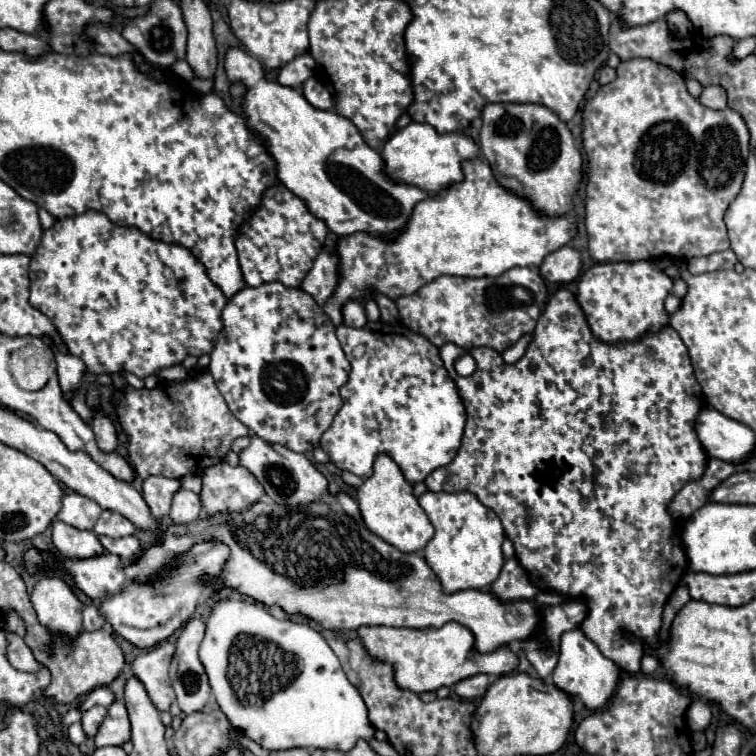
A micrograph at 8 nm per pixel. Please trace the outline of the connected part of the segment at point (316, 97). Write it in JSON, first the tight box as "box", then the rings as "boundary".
{"box":[303,78,333,110],"boundary":[[[315,78],[305,80],[305,84],[303,84],[303,96],[305,96],[305,100],[311,106],[315,106],[319,110],[333,110],[333,98],[331,98],[331,94]]]}

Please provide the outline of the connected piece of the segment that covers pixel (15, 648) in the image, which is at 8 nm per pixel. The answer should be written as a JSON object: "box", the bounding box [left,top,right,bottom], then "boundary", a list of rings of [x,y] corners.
{"box":[7,632,41,672],"boundary":[[[7,632],[7,658],[13,668],[23,672],[35,672],[41,668],[41,664],[35,662],[31,650],[27,650],[27,644],[23,642],[23,638],[13,632]]]}

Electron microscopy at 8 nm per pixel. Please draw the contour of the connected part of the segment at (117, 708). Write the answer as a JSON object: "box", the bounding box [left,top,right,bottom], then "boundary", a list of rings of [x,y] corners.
{"box":[93,700,131,748],"boundary":[[[117,700],[109,706],[109,714],[99,726],[93,740],[95,746],[101,748],[101,746],[123,746],[129,738],[131,738],[131,726],[127,718],[127,708],[121,700]]]}

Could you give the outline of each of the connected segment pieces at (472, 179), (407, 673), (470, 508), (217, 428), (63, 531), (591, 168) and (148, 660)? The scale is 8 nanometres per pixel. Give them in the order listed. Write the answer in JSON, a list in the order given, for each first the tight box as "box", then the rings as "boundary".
[{"box":[323,162,577,326],"boundary":[[[463,162],[465,180],[435,196],[421,200],[407,228],[393,242],[371,238],[369,234],[343,236],[337,244],[343,262],[343,282],[339,290],[323,306],[335,326],[343,324],[341,306],[347,300],[365,298],[363,290],[375,286],[389,298],[415,294],[419,286],[449,274],[449,276],[499,276],[513,266],[541,266],[545,256],[559,250],[577,236],[577,216],[545,216],[531,202],[503,188],[487,162]]]},{"box":[359,622,519,692],"boundary":[[[447,622],[441,628],[389,628],[389,626],[363,626],[359,628],[361,642],[375,654],[375,658],[383,658],[383,662],[391,662],[395,666],[395,682],[405,690],[435,692],[441,686],[453,686],[465,678],[475,674],[511,674],[519,660],[509,650],[509,646],[501,646],[493,652],[477,652],[473,648],[473,632],[457,622]]]},{"box":[419,490,505,594],"boundary":[[[427,490],[419,496],[419,504],[435,526],[435,536],[425,546],[425,560],[443,582],[443,590],[447,590],[447,594],[471,588],[483,590],[495,582],[505,564],[505,556],[501,552],[505,532],[497,514],[483,506],[471,492],[451,494]]]},{"box":[119,370,249,480],"boundary":[[[209,370],[195,372],[185,382],[159,384],[155,390],[135,390],[127,386],[121,394],[127,406],[119,406],[119,422],[129,438],[129,462],[143,480],[161,474],[167,478],[183,478],[185,474],[201,474],[211,462],[221,462],[235,438],[249,436],[249,428],[241,424],[227,408]]]},{"box":[53,520,105,560],"boundary":[[[59,520],[53,522],[53,544],[65,558],[73,558],[73,560],[85,560],[85,558],[101,556],[105,552],[95,532],[77,530]]]},{"box":[581,58,749,262],"boundary":[[[647,58],[625,60],[617,68],[617,78],[597,90],[593,98],[589,98],[581,112],[583,118],[583,150],[587,154],[587,198],[585,198],[585,226],[589,234],[589,254],[595,262],[635,262],[635,260],[651,260],[661,256],[675,256],[679,260],[687,260],[693,256],[709,256],[713,252],[721,252],[729,248],[727,228],[723,222],[723,214],[731,200],[739,194],[743,178],[745,178],[745,162],[749,156],[749,130],[745,120],[731,108],[711,110],[705,108],[699,100],[695,100],[687,88],[685,80],[679,72],[657,64]]]},{"box":[131,640,175,712],"boundary":[[[165,640],[151,648],[149,652],[137,656],[131,664],[133,674],[145,684],[147,694],[151,702],[157,706],[157,710],[165,712],[169,710],[171,702],[175,700],[175,692],[169,682],[169,664],[175,652],[175,644]]]}]

